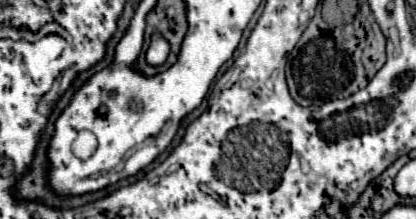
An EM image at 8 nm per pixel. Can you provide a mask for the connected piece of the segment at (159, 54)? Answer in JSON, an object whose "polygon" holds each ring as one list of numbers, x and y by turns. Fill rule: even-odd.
{"polygon":[[154,35,152,37,152,45,150,45,148,53,146,53,146,61,152,63,152,65,160,65,160,63,166,61,168,51,170,51,168,41,164,41,160,35]]}

